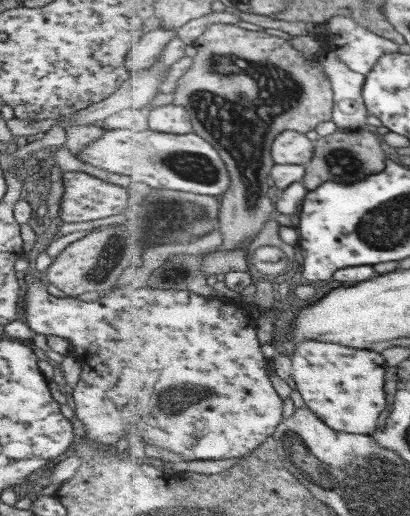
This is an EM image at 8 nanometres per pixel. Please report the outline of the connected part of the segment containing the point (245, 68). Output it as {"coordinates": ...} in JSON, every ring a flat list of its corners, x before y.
{"coordinates":[[212,24,192,44,197,49,190,69,178,79,174,93,169,97,176,105,187,106,197,120,197,130,211,141,224,158,233,180,229,191,222,196,221,228,225,241,216,249,233,250,247,239,261,234,275,212,272,170,275,168,274,142,287,130,307,134,317,130,321,122,333,120,335,90,328,75,313,66,313,60,305,58,293,42,266,31,251,31,234,24]]}

